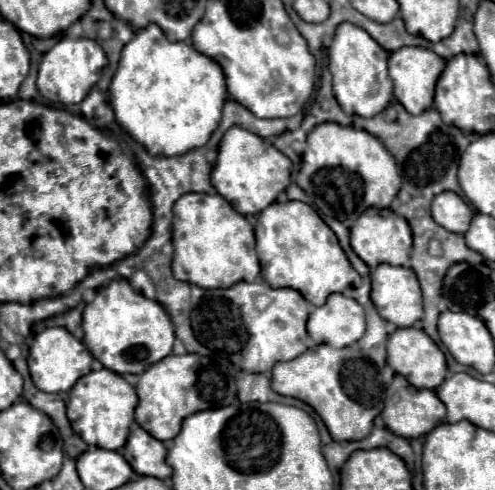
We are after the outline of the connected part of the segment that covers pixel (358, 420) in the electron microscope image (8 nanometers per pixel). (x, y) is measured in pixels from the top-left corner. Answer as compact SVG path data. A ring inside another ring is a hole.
M318 345L300 357L278 363L272 368L271 387L286 397L294 397L310 405L328 427L334 441L360 441L368 437L374 417L382 413L384 387L370 359L356 359L352 347L334 349Z

